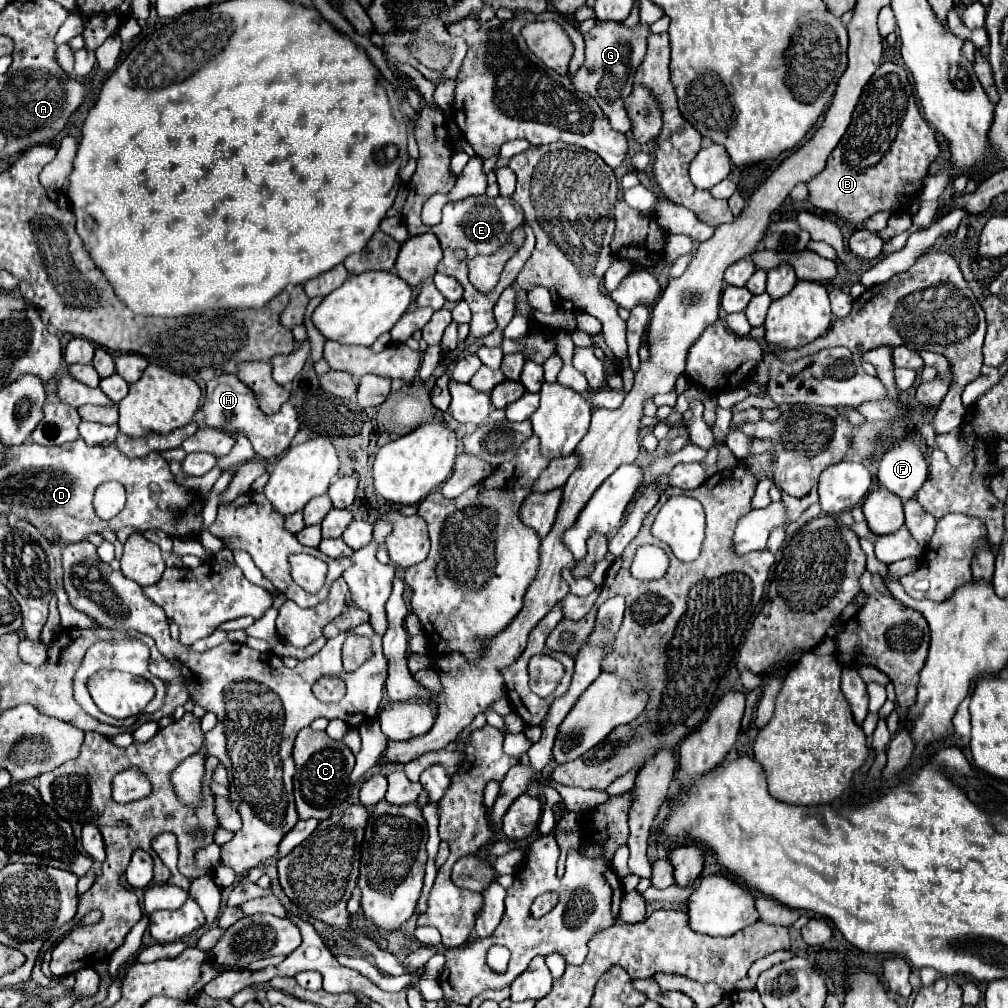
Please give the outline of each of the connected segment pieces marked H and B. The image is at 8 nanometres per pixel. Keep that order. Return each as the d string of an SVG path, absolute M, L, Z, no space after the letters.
M222 374L222 376L216 376L214 380L208 382L202 410L206 414L206 424L208 426L228 430L228 432L242 430L248 436L248 440L252 442L256 454L260 458L266 458L266 460L276 458L282 452L286 452L292 444L292 438L298 432L298 426L300 426L296 410L290 402L284 403L276 414L262 414L262 410L258 410L254 392L246 384L242 384L234 374Z
M884 62L866 84L866 90L862 92L854 110L852 124L848 126L842 142L826 160L826 168L808 180L808 202L824 214L836 216L840 222L860 230L866 226L866 220L878 212L904 212L910 204L908 188L916 188L916 198L920 196L928 168L938 158L938 154L940 146L934 138L934 130L928 126L916 106L912 86L908 82L908 72L894 62Z

